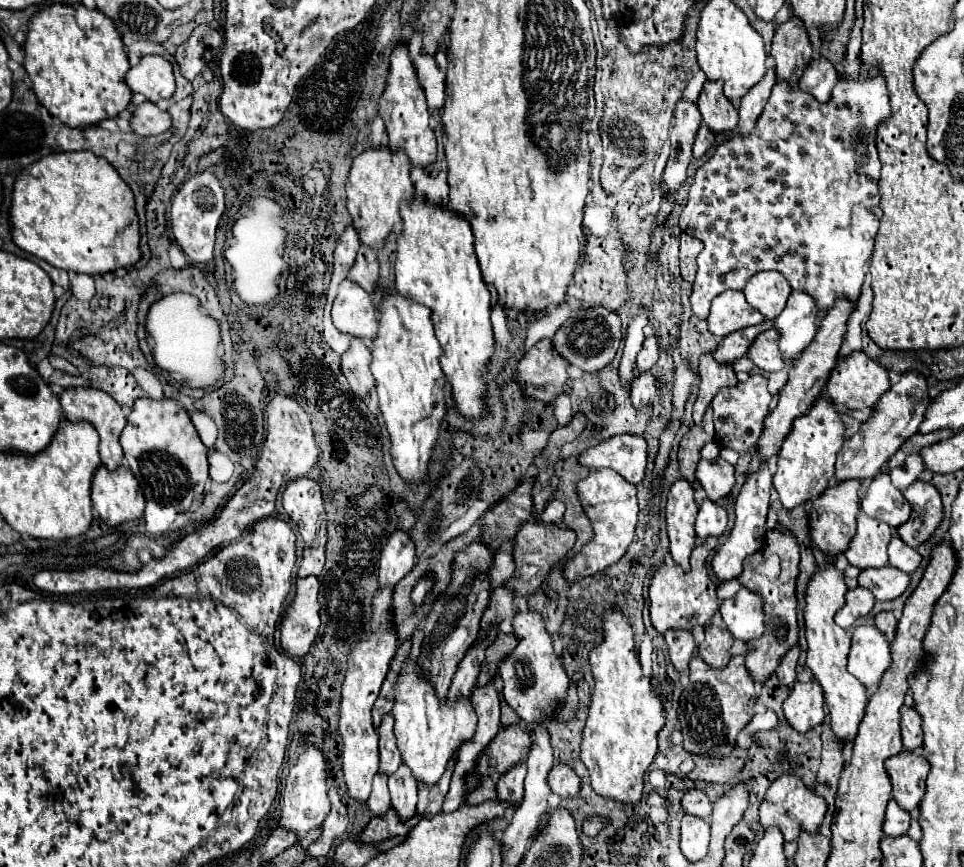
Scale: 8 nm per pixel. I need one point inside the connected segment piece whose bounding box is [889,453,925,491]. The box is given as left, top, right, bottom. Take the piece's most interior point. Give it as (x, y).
(905, 474)

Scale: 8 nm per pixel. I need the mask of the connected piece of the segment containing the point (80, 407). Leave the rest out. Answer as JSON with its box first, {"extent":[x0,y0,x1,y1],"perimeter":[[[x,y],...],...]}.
{"extent":[61,387,127,471],"perimeter":[[[73,387],[73,389],[67,389],[61,397],[61,405],[63,405],[63,413],[65,413],[65,419],[71,421],[71,423],[77,423],[77,421],[89,421],[99,437],[101,437],[101,445],[99,445],[99,451],[101,451],[101,461],[103,465],[109,469],[109,471],[115,471],[121,467],[123,463],[123,451],[121,451],[121,445],[119,445],[119,435],[121,431],[125,429],[127,425],[127,419],[123,415],[123,409],[119,403],[115,403],[111,399],[111,395],[99,391],[99,389],[93,389],[93,387]]]}

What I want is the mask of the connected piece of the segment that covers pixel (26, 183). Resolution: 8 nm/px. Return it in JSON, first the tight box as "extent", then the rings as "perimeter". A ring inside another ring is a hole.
{"extent":[9,151,141,277],"perimeter":[[[91,151],[51,153],[27,167],[15,181],[9,217],[11,235],[17,247],[45,259],[49,265],[91,277],[113,273],[119,267],[133,267],[141,259],[139,217],[131,187],[115,173],[115,167]]]}

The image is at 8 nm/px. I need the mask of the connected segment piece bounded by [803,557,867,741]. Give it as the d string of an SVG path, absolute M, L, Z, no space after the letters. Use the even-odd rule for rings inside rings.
M823 557L821 565L813 573L813 577L807 583L805 591L805 637L807 637L807 667L811 669L815 681L823 687L825 693L825 703L829 707L831 715L831 727L837 737L843 741L853 739L857 735L857 727L863 717L863 709L867 705L865 697L865 687L847 671L847 655L849 655L849 631L837 627L833 621L835 613L845 605L845 573L835 565L837 557Z

